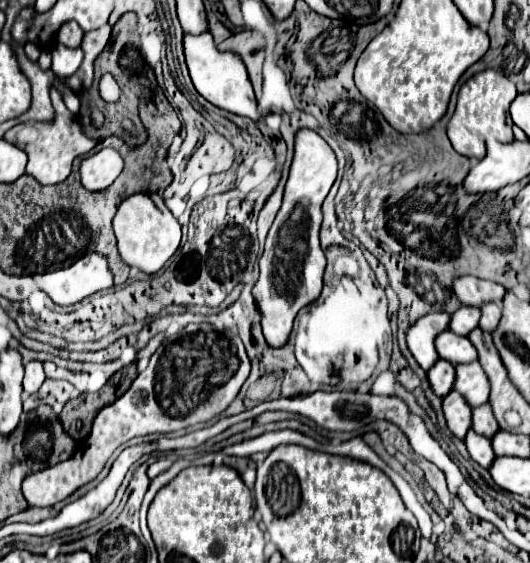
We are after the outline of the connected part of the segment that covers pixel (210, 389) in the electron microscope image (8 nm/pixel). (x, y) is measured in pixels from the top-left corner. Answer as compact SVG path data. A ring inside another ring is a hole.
M190 323L182 333L168 337L132 387L96 415L84 447L80 447L74 457L24 479L22 491L28 505L52 507L64 501L76 489L98 477L110 455L132 437L172 433L210 421L232 405L248 375L250 359L238 335L228 329L216 329L212 323Z

